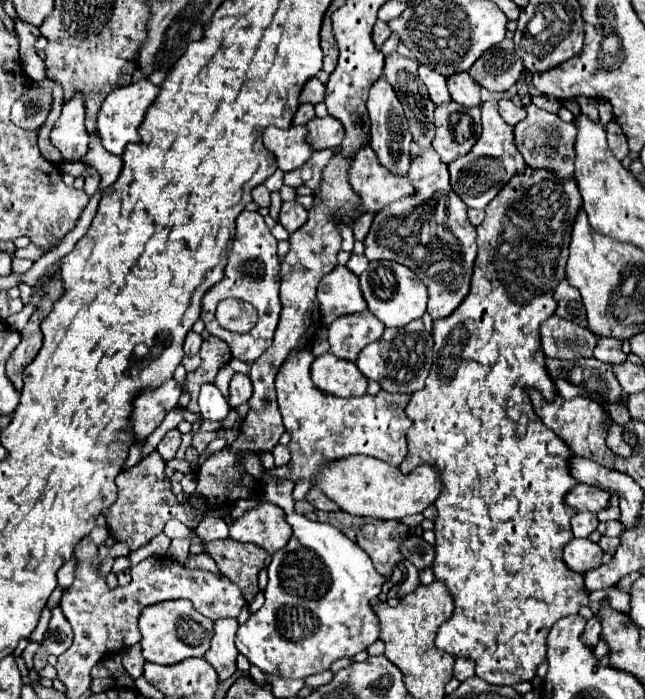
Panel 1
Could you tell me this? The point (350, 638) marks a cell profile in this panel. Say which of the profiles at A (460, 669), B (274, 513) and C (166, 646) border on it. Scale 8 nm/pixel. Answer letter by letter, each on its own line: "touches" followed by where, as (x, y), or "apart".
A: apart
B: touches (289, 537)
C: apart

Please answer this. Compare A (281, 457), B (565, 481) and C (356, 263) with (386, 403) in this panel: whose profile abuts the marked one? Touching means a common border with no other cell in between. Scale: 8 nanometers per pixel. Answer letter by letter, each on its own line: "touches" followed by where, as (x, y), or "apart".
A: touches (289, 459)
B: touches (407, 429)
C: apart

